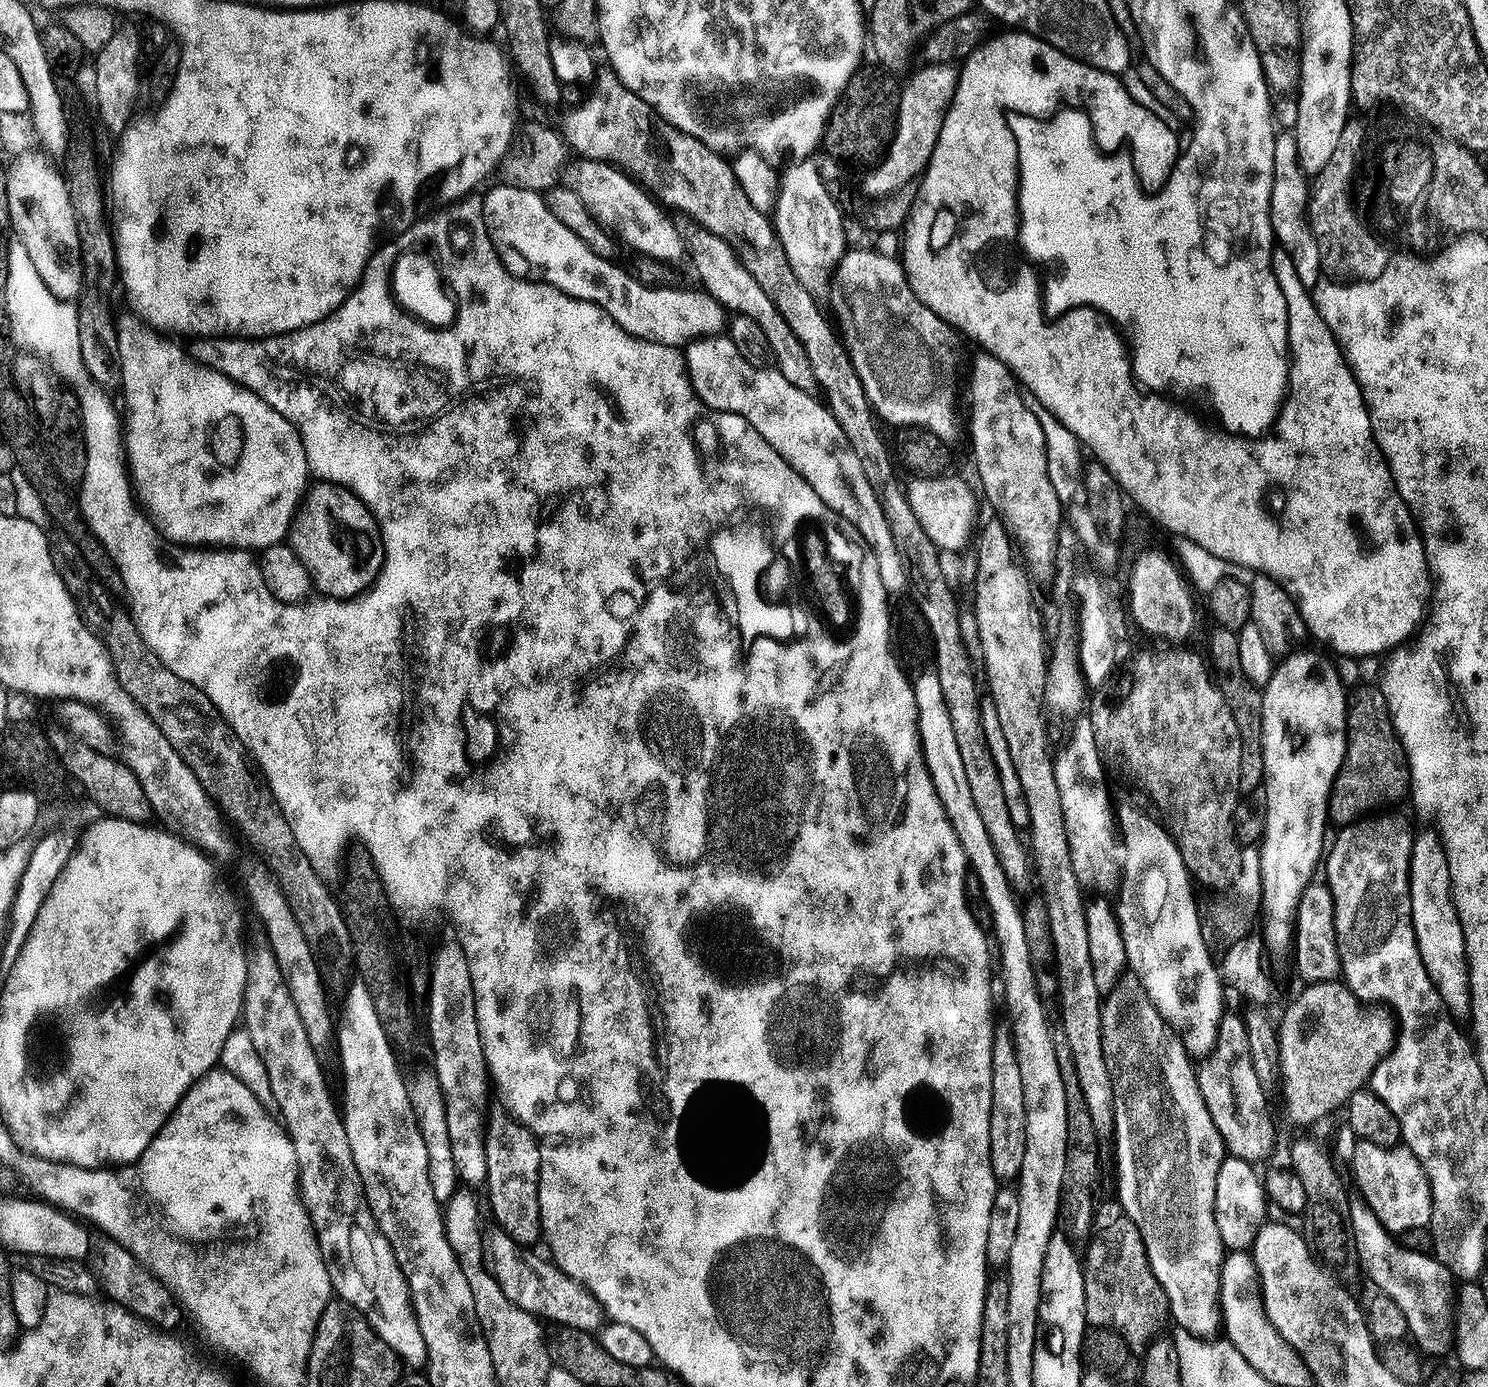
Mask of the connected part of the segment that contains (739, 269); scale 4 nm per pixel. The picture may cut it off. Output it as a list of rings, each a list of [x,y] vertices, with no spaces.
[[[700,252],[700,272],[698,280],[701,280],[708,295],[728,306],[732,304],[744,316],[749,316],[758,327],[764,331],[772,352],[776,355],[775,367],[786,377],[791,384],[799,384],[805,390],[812,390],[817,387],[814,371],[811,370],[810,358],[807,357],[807,350],[804,349],[798,336],[794,334],[786,322],[786,318],[779,313],[779,308],[770,300],[769,295],[758,286],[754,275],[744,267],[741,257],[738,255],[735,260],[724,260],[724,256],[716,256],[716,252]]]

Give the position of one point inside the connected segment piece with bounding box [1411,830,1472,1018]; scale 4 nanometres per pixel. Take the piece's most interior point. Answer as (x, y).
(1438, 935)

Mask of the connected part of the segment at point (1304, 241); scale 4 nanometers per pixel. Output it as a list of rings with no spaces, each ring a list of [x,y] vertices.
[[[1281,131],[1274,146],[1274,186],[1272,187],[1272,228],[1276,231],[1279,247],[1290,254],[1298,278],[1310,290],[1315,289],[1322,277],[1320,251],[1308,223],[1308,202],[1310,199],[1310,180],[1300,169],[1298,146],[1295,131]]]

